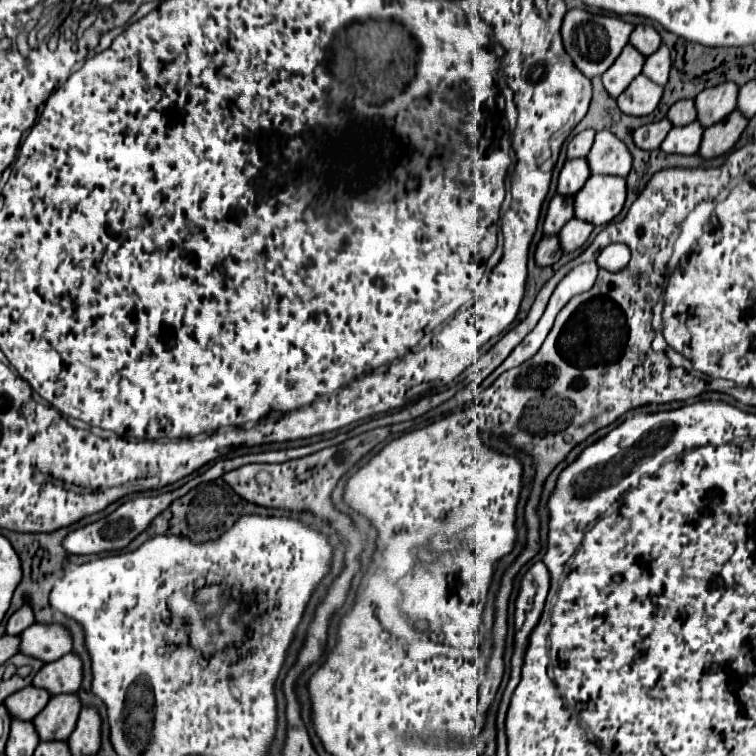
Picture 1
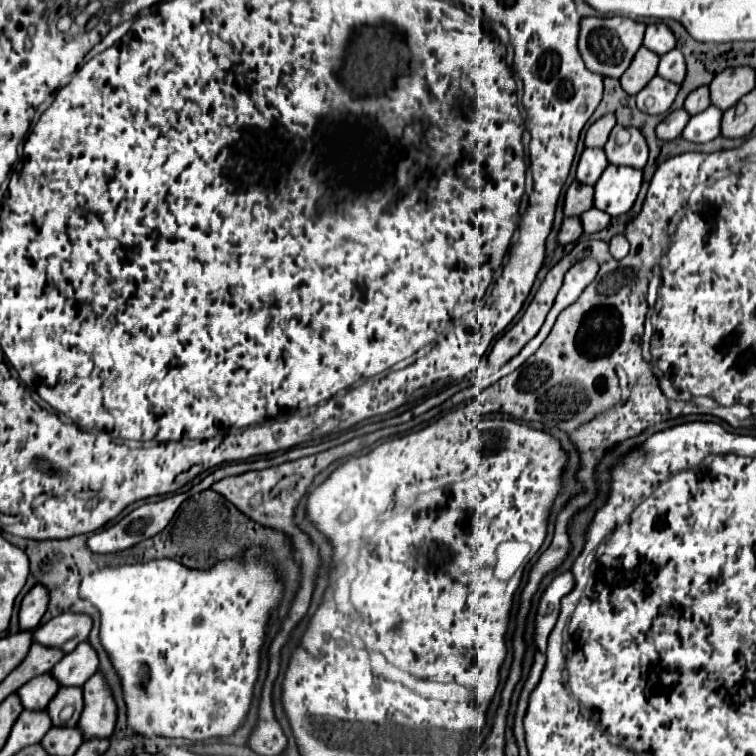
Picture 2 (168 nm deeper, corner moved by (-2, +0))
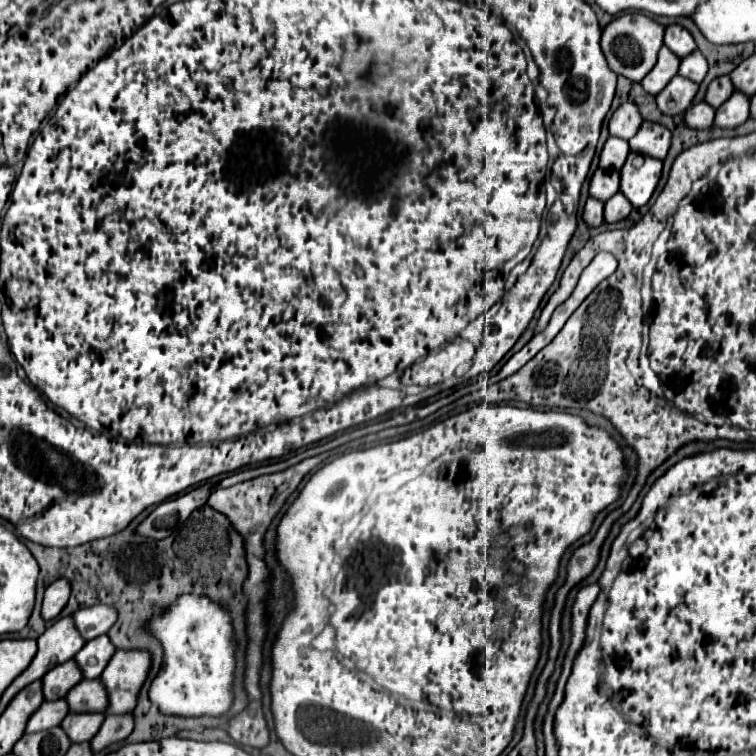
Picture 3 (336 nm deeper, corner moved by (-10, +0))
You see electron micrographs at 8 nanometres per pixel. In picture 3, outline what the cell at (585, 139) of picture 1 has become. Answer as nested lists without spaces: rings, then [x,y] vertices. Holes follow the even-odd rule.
[[[624,102],[610,120],[610,136],[618,136],[624,140],[630,140],[640,130],[640,124],[644,122],[640,110],[632,102]]]

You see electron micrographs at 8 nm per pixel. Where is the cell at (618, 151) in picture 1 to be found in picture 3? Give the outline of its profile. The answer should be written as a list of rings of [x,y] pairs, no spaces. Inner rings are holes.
[[[644,122],[640,126],[640,132],[630,140],[630,150],[644,152],[646,156],[664,160],[670,148],[670,138],[672,138],[672,132],[662,124]]]

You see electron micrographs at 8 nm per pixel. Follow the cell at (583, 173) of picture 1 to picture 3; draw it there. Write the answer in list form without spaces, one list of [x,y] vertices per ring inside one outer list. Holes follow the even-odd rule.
[[[610,136],[600,154],[600,168],[622,168],[628,152],[630,152],[630,146],[626,140]]]

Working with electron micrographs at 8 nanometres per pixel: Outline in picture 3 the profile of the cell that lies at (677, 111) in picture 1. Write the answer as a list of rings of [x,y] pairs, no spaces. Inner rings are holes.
[[[720,76],[716,80],[712,80],[712,84],[706,90],[706,102],[712,104],[714,108],[722,106],[734,92],[734,84],[730,80],[730,76]]]

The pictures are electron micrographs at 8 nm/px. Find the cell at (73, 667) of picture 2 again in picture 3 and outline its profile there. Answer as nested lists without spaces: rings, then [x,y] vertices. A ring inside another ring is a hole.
[[[104,634],[104,636],[98,636],[98,638],[86,642],[84,648],[74,656],[74,660],[82,668],[84,678],[98,678],[102,674],[102,670],[106,668],[106,664],[110,662],[110,658],[114,656],[114,652],[116,652],[114,644]]]

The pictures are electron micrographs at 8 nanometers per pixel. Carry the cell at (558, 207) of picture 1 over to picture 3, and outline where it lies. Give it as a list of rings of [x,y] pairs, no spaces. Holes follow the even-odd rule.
[[[598,168],[590,180],[590,196],[598,200],[608,200],[620,190],[620,170],[602,170]]]

